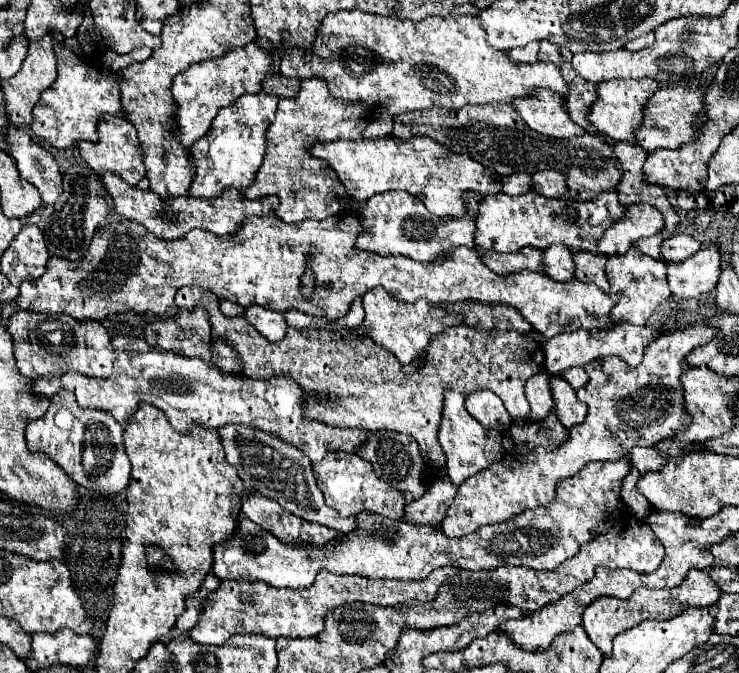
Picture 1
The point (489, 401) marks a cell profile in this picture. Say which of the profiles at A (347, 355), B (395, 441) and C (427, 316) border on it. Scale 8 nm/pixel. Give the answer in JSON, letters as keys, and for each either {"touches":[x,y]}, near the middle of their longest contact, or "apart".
{"A":{"touches":[497,396]},"B":"apart","C":"apart"}

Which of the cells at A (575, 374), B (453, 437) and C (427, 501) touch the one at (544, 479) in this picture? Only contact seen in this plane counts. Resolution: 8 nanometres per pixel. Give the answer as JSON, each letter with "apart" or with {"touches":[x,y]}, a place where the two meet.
{"A":{"touches":[587,378]},"B":{"touches":[484,469]},"C":{"touches":[448,508]}}

